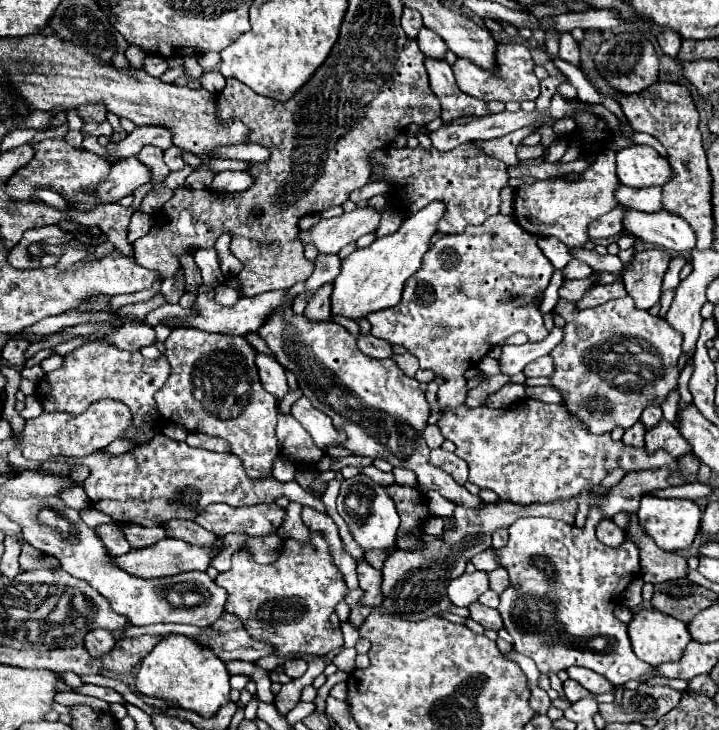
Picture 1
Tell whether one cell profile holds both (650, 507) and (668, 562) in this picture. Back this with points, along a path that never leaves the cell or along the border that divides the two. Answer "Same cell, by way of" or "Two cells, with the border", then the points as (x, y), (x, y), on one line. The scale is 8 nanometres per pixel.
Two cells, with the border (636, 513), (638, 525), (652, 539), (652, 543), (655, 543), (656, 547), (662, 548), (664, 551), (675, 552)

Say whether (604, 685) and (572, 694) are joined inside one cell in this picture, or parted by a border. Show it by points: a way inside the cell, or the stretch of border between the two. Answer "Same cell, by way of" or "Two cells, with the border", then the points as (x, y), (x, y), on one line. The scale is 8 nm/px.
Two cells, with the border (569, 679), (576, 680), (579, 684), (581, 684), (581, 686), (583, 686), (583, 688), (586, 688), (590, 693)

